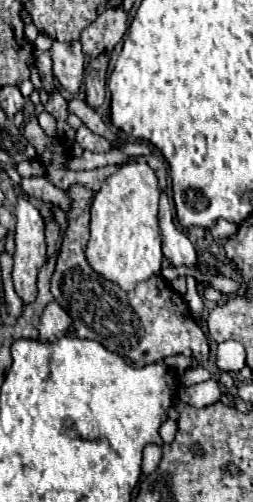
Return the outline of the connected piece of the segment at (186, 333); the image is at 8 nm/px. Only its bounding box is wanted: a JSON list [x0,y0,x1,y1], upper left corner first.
[51,183,209,367]

